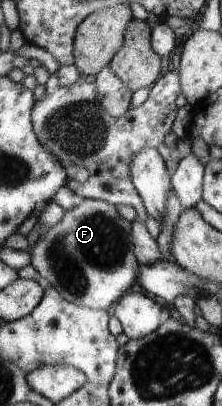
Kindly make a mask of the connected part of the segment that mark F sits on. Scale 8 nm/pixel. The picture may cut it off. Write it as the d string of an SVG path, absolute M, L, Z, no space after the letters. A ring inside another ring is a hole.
M83 198L72 209L65 211L65 217L53 225L32 249L28 249L32 264L44 283L61 292L74 305L93 310L106 310L130 291L136 282L139 263L133 252L131 223L120 217L115 205L102 200Z

